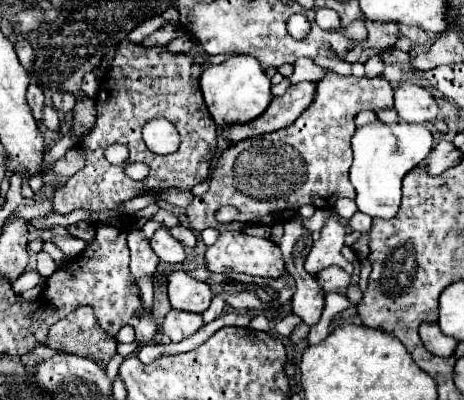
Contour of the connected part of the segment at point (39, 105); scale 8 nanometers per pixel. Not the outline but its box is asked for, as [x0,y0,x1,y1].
[26,84,44,120]

